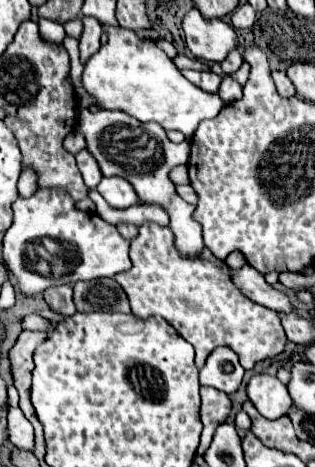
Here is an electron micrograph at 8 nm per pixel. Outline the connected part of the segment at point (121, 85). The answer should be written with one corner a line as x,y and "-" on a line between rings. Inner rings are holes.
101,25
108,33
109,42
83,64
81,74
81,86
101,108
125,110
141,122
157,122
165,130
181,130
185,136
193,136
201,120
215,118
221,112
225,106
223,100
217,94
195,88
153,42
137,38
133,30

